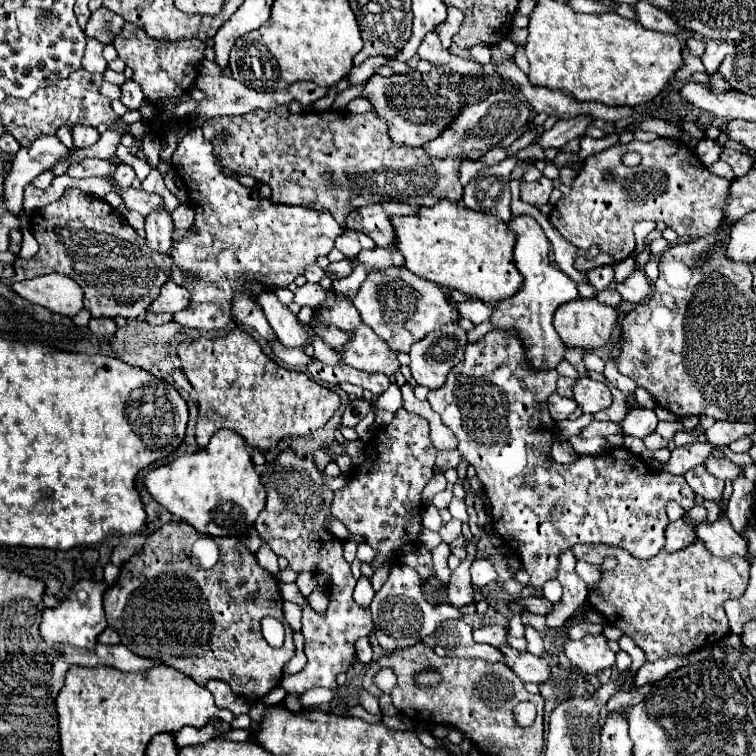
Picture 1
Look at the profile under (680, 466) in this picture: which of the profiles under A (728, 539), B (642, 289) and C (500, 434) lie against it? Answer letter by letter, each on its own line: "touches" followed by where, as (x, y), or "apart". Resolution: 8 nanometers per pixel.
A: apart
B: apart
C: touches (669, 472)

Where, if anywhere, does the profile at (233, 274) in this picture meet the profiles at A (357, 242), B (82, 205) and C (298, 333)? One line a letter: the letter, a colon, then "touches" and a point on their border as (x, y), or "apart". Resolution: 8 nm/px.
A: touches (337, 247)
B: touches (171, 265)
C: touches (263, 291)

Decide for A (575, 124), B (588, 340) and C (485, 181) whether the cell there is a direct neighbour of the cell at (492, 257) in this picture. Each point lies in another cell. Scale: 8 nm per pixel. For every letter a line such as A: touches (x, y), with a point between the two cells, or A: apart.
A: apart
B: apart
C: touches (484, 212)

